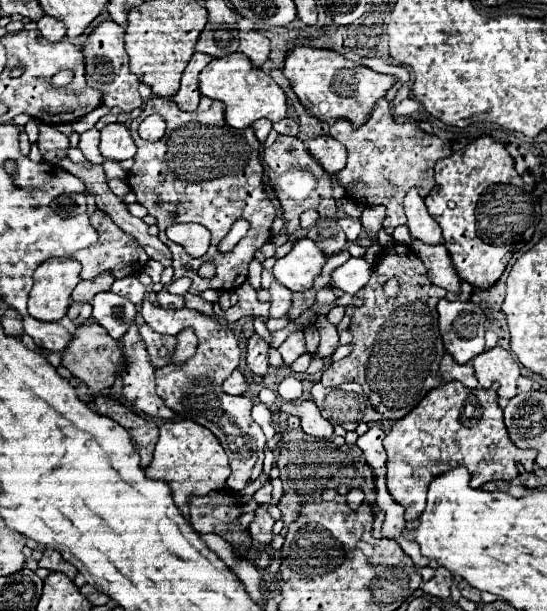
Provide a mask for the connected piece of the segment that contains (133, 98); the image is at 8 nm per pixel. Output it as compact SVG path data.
M103 21L85 41L83 45L83 55L85 55L85 77L87 85L93 89L99 89L105 99L103 103L107 107L121 107L123 111L133 111L143 105L143 99L137 91L139 79L129 71L129 57L125 51L125 27L113 23L113 21Z

